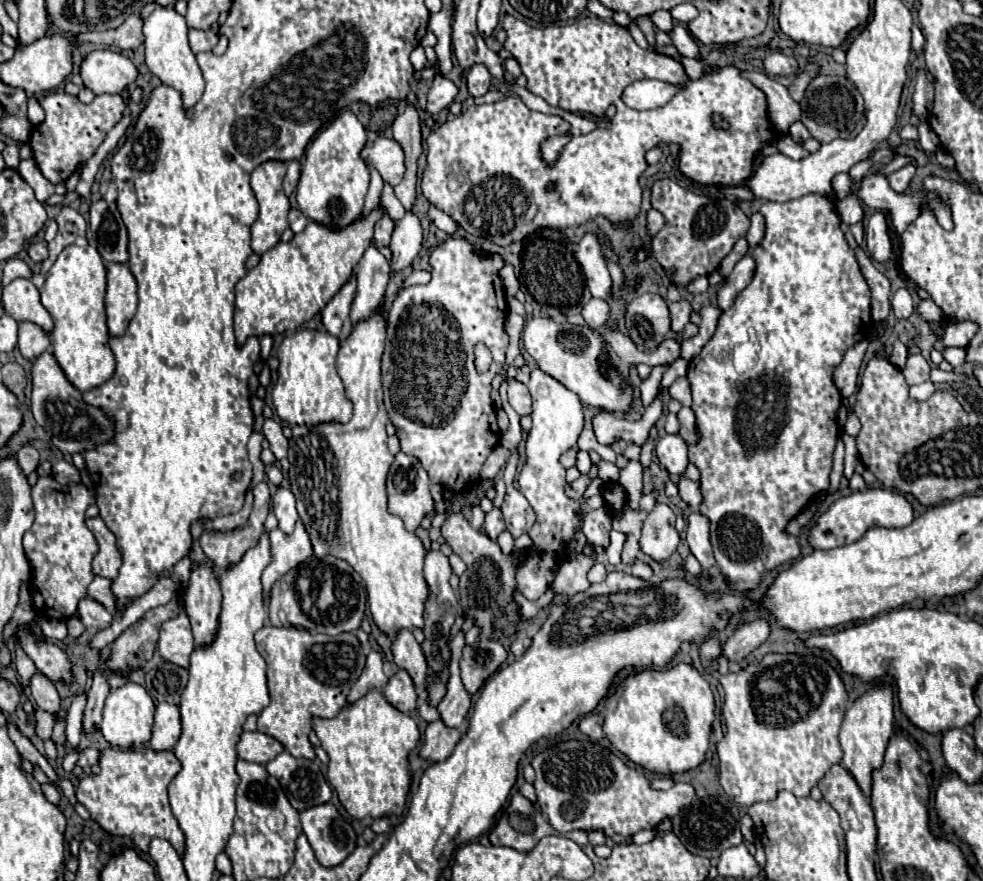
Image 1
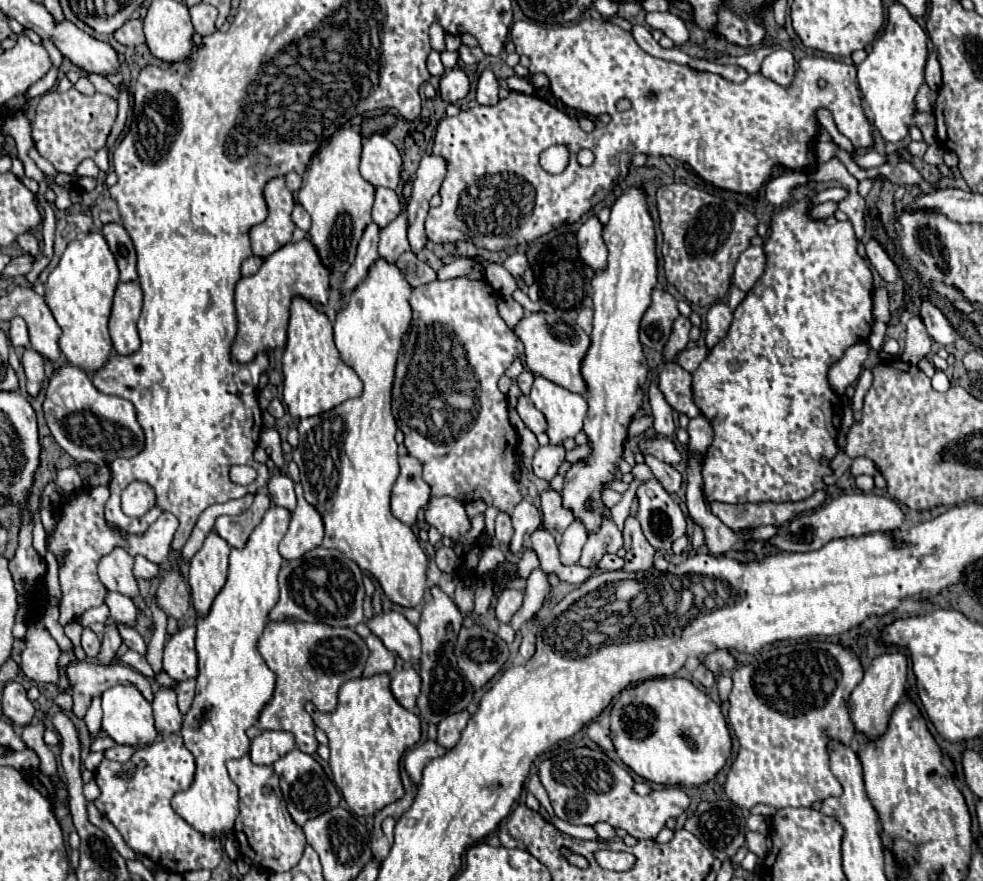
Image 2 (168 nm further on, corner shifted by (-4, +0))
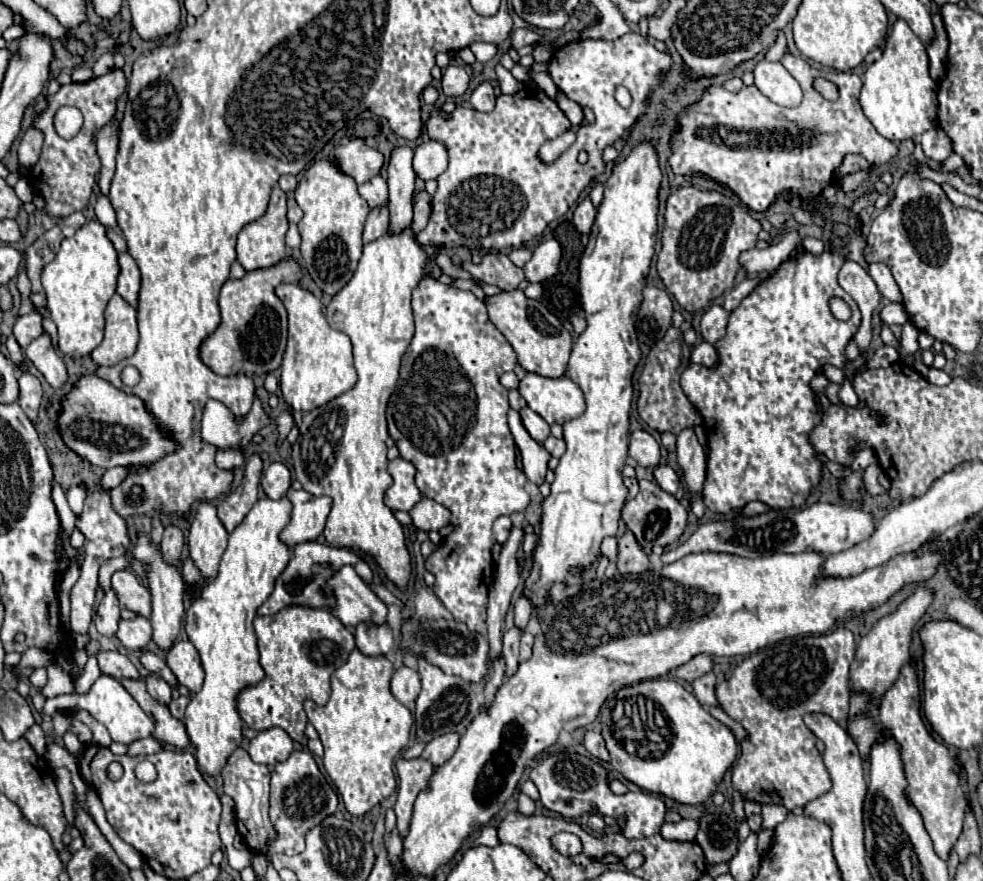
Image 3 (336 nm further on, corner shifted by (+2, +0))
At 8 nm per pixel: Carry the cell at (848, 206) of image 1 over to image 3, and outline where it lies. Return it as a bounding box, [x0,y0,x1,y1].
[920,127,952,161]

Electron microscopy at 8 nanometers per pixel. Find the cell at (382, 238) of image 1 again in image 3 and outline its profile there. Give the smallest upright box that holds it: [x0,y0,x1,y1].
[358,175,388,209]

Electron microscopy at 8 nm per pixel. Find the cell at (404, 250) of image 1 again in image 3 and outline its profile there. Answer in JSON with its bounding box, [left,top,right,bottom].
[414,141,448,179]

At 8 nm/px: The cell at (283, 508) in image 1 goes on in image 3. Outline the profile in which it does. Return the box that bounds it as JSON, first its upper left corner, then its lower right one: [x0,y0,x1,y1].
[260,463,290,499]

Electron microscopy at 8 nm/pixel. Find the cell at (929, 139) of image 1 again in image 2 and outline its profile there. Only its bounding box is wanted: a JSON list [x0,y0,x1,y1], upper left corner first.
[858,3,938,145]

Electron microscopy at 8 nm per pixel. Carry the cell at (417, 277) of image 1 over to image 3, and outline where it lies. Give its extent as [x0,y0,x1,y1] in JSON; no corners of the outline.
[460,253,524,291]

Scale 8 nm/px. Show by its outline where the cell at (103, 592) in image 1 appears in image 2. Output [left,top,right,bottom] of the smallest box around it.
[106,593,138,627]

